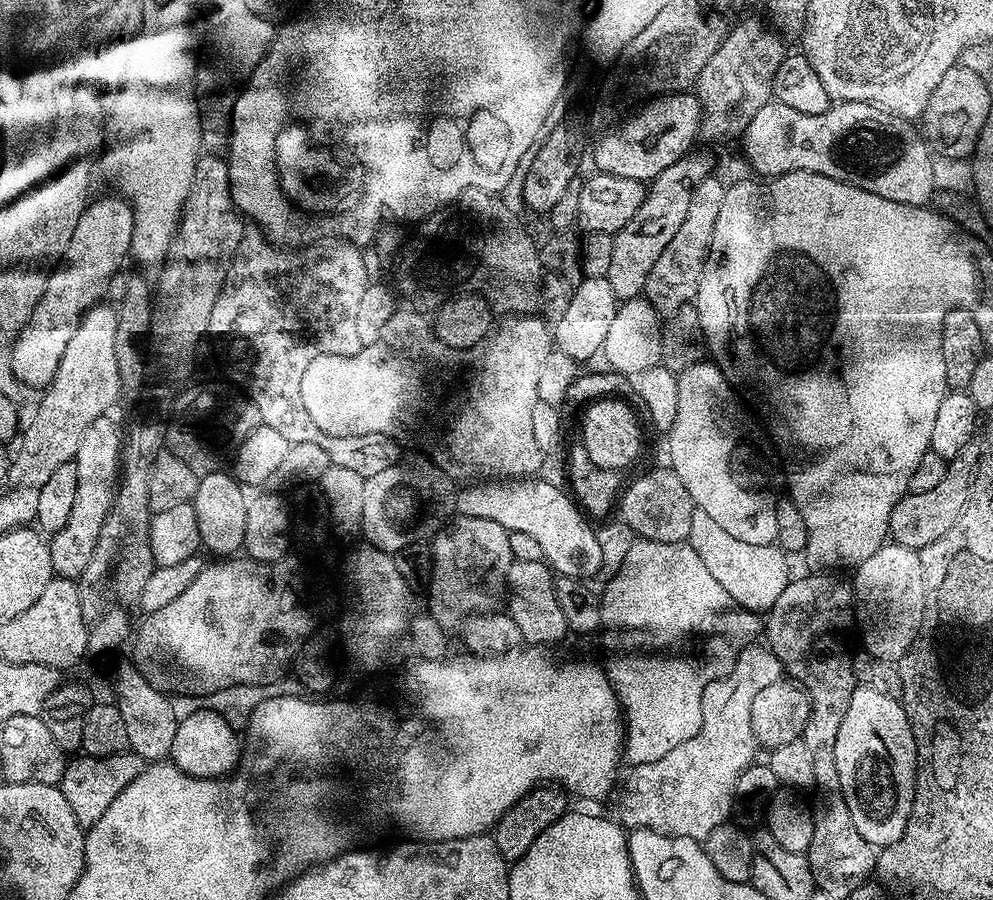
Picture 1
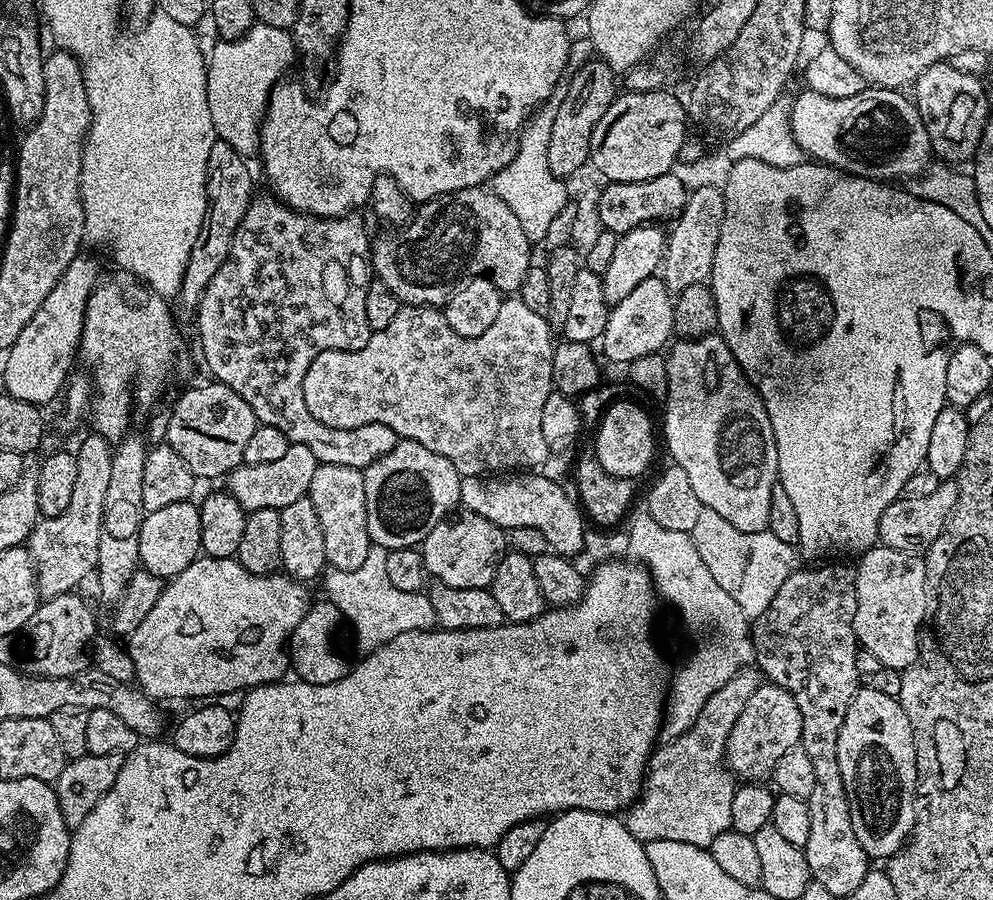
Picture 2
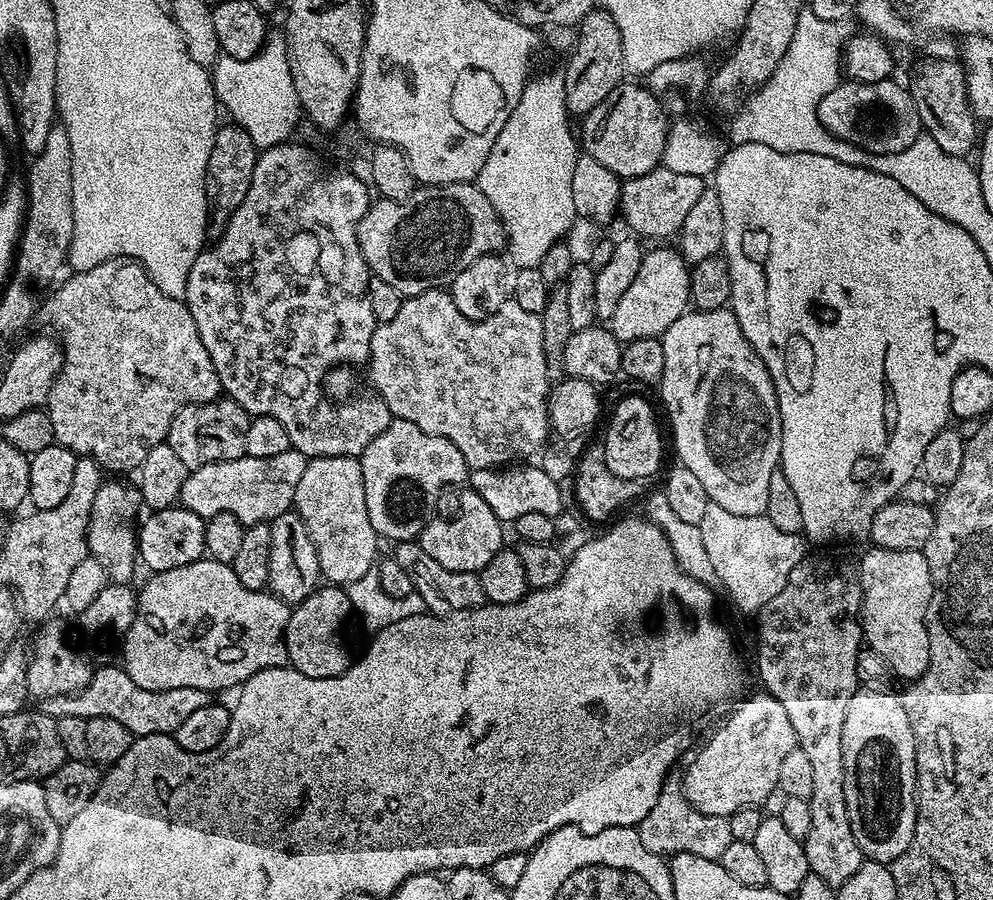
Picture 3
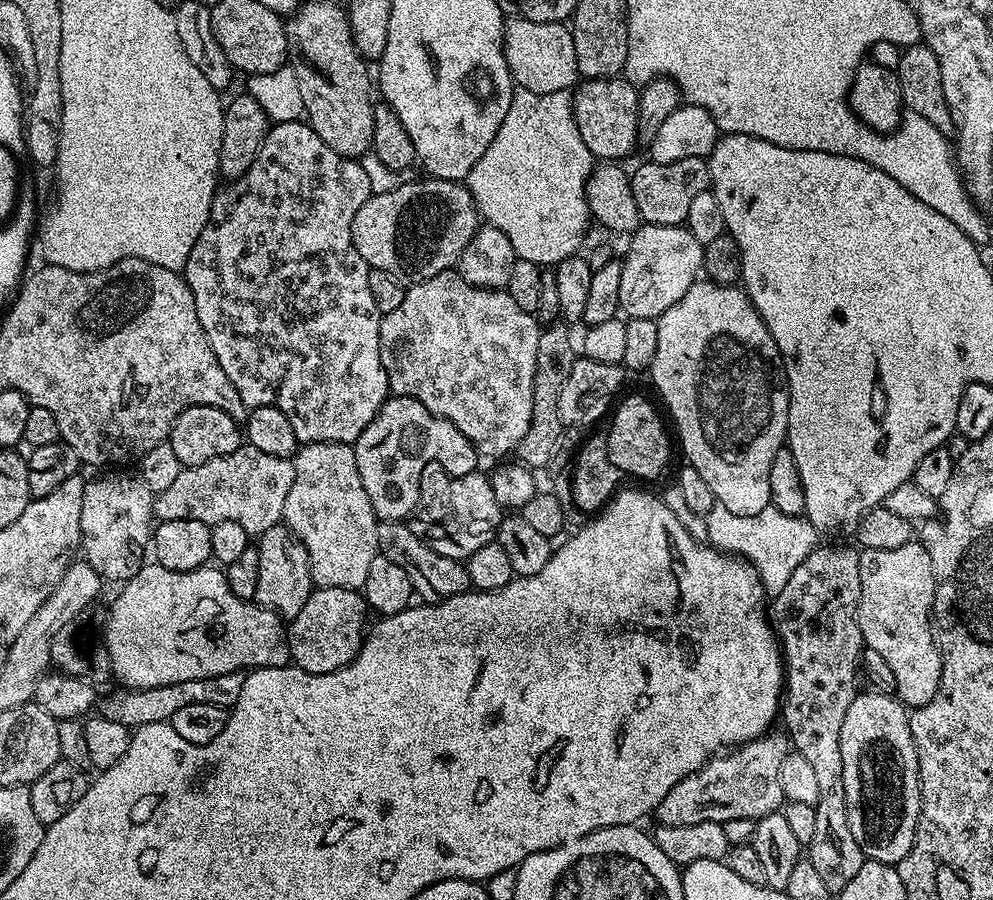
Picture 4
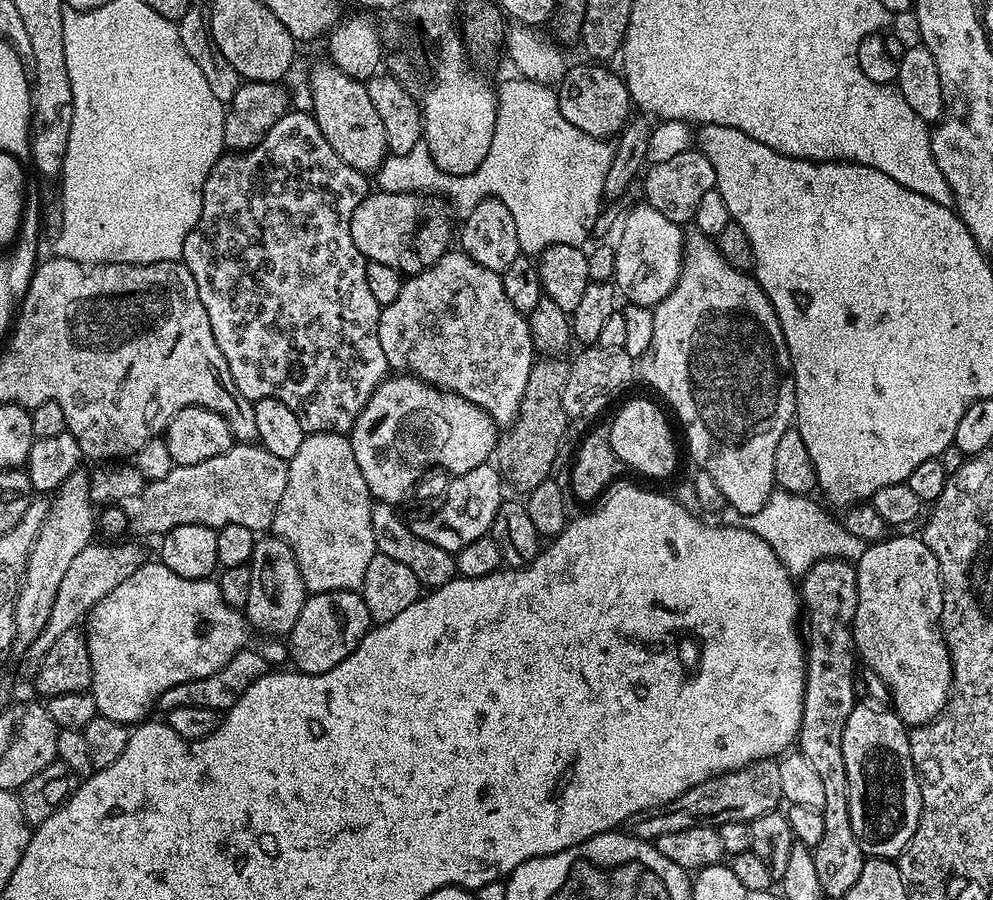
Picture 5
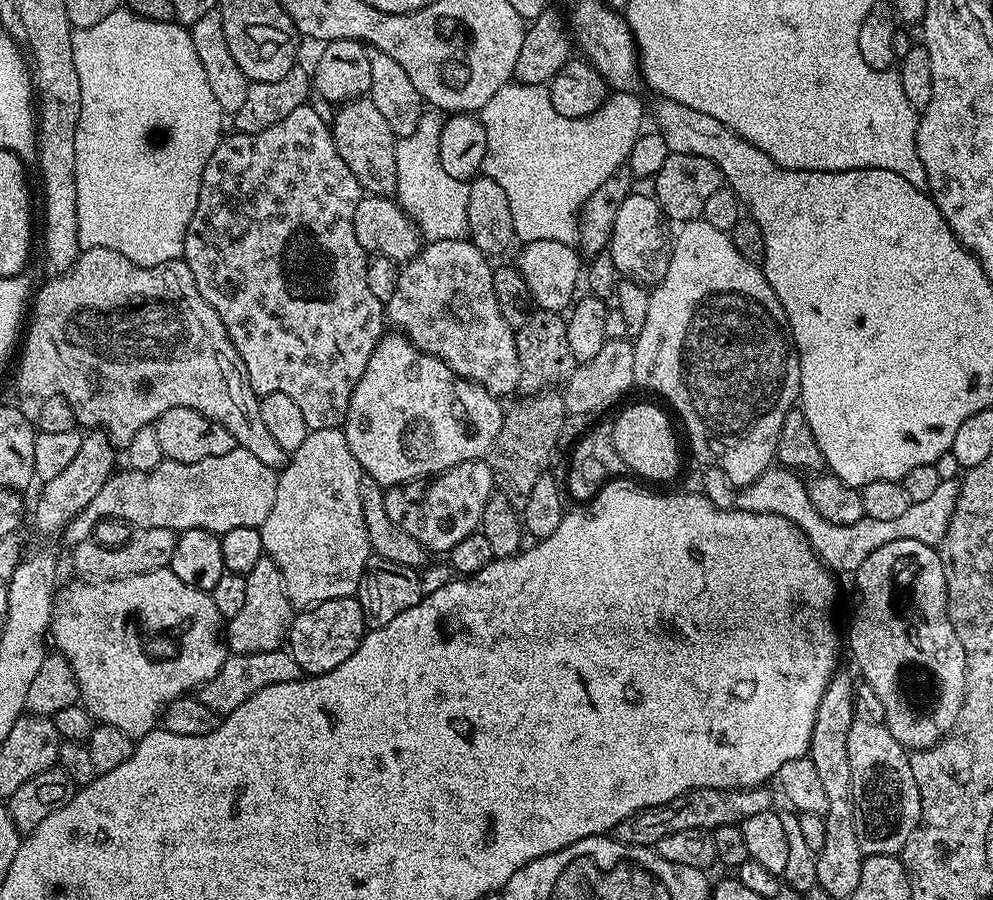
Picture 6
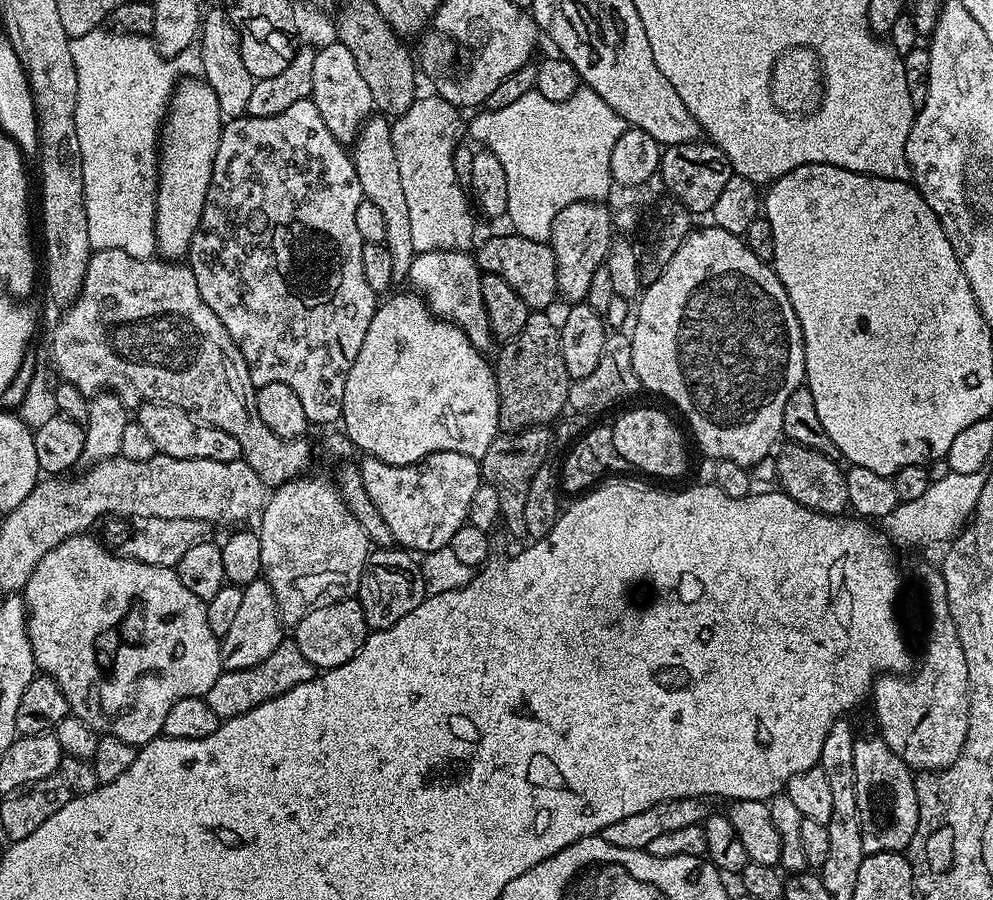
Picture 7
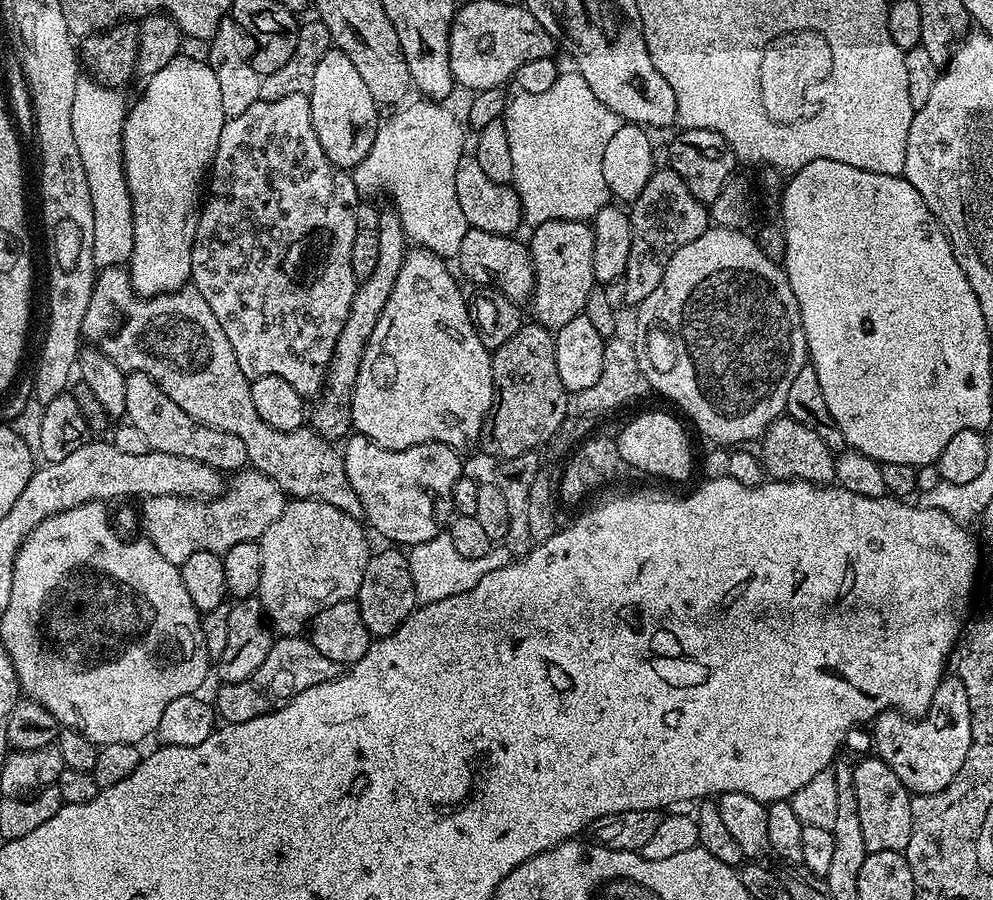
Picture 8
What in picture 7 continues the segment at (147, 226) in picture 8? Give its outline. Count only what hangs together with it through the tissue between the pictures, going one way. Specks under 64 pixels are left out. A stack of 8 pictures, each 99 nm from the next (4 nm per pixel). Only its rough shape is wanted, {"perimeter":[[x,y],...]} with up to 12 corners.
{"perimeter":[[181,79],[158,152],[156,251],[188,255],[225,123]]}

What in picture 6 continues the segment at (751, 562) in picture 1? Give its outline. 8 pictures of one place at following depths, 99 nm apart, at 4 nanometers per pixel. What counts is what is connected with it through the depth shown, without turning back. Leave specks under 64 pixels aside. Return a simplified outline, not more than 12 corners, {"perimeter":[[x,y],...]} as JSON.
{"perimeter":[[767,468],[736,507],[786,518],[833,573],[878,546],[939,545],[956,512],[954,479],[887,522],[826,522],[791,468]]}

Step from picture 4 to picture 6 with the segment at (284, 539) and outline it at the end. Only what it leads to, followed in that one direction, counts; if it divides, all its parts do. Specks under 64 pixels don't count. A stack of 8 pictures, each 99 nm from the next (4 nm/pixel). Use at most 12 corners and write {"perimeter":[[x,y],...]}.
{"perimeter":[[264,555],[226,624],[232,654],[279,652],[294,609]]}

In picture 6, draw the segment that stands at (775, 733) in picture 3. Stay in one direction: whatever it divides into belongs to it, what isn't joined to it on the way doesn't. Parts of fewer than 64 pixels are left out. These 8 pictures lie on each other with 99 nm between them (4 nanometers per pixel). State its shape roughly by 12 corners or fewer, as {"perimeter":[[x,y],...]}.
{"perimeter":[[771,787],[695,788],[622,818],[617,844],[651,849],[678,830],[741,824]]}

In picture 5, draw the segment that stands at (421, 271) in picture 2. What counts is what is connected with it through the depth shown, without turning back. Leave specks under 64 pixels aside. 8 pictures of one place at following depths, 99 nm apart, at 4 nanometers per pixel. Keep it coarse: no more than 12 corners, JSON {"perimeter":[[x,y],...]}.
{"perimeter":[[373,191],[350,234],[405,277],[454,244],[449,201]]}

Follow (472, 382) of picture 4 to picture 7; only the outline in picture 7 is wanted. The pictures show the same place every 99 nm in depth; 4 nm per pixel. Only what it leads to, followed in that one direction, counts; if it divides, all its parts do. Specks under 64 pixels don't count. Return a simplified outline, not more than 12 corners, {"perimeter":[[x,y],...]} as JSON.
{"perimeter":[[471,251],[412,259],[407,283],[474,347],[494,337]]}

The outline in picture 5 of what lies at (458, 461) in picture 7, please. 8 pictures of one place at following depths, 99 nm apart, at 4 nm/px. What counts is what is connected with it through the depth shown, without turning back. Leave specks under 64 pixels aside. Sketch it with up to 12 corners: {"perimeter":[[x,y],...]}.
{"perimeter":[[487,463],[452,476],[414,527],[455,554],[489,535],[502,477]]}

